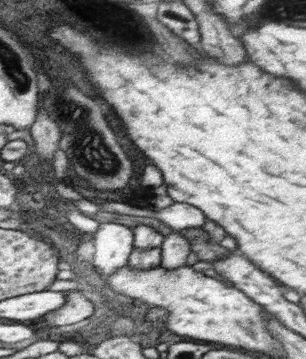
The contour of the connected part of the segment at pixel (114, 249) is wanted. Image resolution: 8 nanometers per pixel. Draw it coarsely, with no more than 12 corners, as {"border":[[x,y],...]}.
{"border":[[101,223],[94,269],[110,276],[129,264],[134,230]]}

